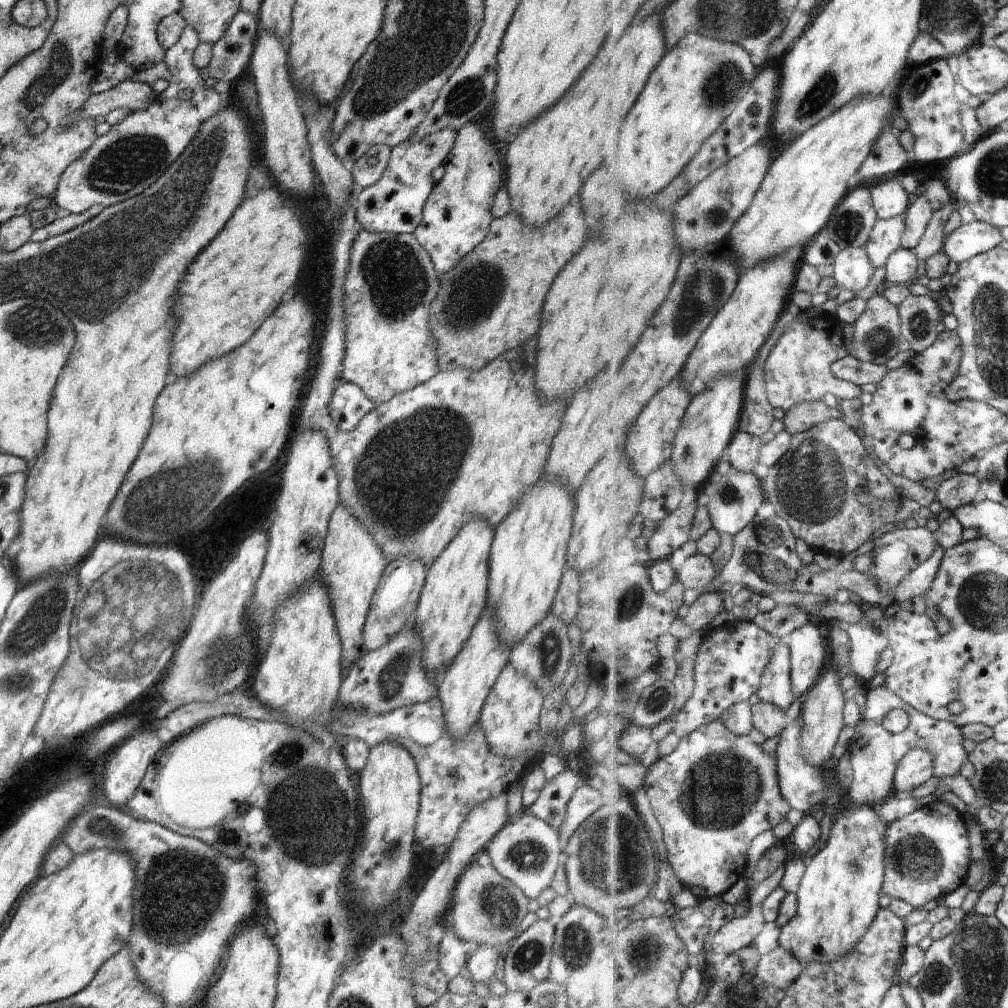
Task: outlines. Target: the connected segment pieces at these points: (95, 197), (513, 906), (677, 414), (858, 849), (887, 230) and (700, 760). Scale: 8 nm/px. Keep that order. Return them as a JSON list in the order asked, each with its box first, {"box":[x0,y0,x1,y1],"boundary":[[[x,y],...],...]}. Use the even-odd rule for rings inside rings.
[{"box":[52,26,224,213],"boundary":[[[186,26],[178,42],[165,51],[163,60],[168,70],[174,75],[174,81],[169,83],[162,96],[154,99],[146,110],[131,112],[121,123],[110,127],[108,134],[97,136],[93,145],[66,168],[52,196],[52,203],[56,208],[64,208],[71,213],[83,213],[91,206],[100,205],[106,208],[142,194],[168,170],[170,164],[174,164],[182,156],[198,134],[202,123],[224,108],[220,93],[217,93],[214,88],[209,90],[204,88],[206,75],[193,65],[193,54],[200,43],[196,31],[191,26]],[[184,90],[191,92],[187,100],[180,98],[180,92]]]},{"box":[451,861,529,948],"boundary":[[[476,861],[470,863],[460,876],[451,898],[451,930],[465,943],[475,943],[476,946],[489,946],[499,948],[502,944],[508,944],[518,938],[523,933],[520,930],[520,924],[524,916],[528,914],[529,898],[513,882],[505,879],[498,874],[498,871],[492,866],[483,867]]]},{"box":[625,376,694,479],"boundary":[[[680,376],[672,385],[661,390],[641,414],[633,432],[630,433],[629,444],[625,448],[625,452],[633,470],[644,479],[673,460],[677,436],[684,424],[693,398],[694,396],[685,387]]]},{"box":[781,800,890,965],"boundary":[[[851,800],[850,808],[846,808],[840,814],[836,824],[834,824],[826,847],[816,854],[809,864],[809,869],[806,871],[805,878],[801,884],[801,889],[797,894],[800,898],[798,916],[793,918],[793,920],[783,928],[783,933],[781,934],[781,946],[794,953],[804,965],[812,965],[813,963],[832,965],[833,963],[842,960],[851,951],[857,948],[857,945],[865,938],[865,934],[872,928],[874,921],[877,920],[878,915],[883,909],[880,907],[880,896],[882,896],[883,886],[885,885],[885,876],[887,873],[887,834],[890,825],[882,820],[879,808],[879,806],[858,805]]]},{"box":[866,216,906,271],"boundary":[[[904,216],[877,220],[872,238],[866,246],[876,271],[888,266],[890,257],[903,247],[906,219]]]},{"box":[646,719,793,899],"boundary":[[[722,719],[682,738],[677,749],[656,764],[649,762],[646,800],[650,798],[660,816],[658,822],[664,824],[670,862],[684,886],[702,899],[720,897],[734,888],[750,865],[748,858],[752,842],[787,820],[793,809],[781,787],[777,756],[768,754],[763,745],[756,744],[749,735],[737,735]]]}]

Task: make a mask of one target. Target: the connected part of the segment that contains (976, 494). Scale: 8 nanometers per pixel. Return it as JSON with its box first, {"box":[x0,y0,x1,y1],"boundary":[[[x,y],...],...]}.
{"box":[937,473,983,510],"boundary":[[[959,473],[945,480],[937,490],[937,498],[944,509],[958,510],[983,497],[982,481],[977,474]]]}

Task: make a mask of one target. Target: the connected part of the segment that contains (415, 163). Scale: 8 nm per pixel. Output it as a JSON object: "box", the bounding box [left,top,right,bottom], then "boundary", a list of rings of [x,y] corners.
{"box":[354,129,457,233],"boundary":[[[442,129],[432,134],[426,135],[421,141],[404,141],[391,148],[391,157],[388,161],[382,178],[371,187],[357,190],[354,198],[354,208],[356,209],[356,220],[371,233],[413,233],[420,224],[423,217],[423,208],[436,186],[432,177],[432,172],[440,164],[447,161],[450,149],[455,143],[457,131]]]}

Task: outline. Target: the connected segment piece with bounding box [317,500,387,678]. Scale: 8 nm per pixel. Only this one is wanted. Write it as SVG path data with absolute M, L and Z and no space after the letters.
M339 500L329 520L329 529L321 552L317 576L325 586L341 642L342 678L346 678L348 670L367 653L362 631L372 597L378 588L386 565L384 553L373 536L360 526L360 523Z

